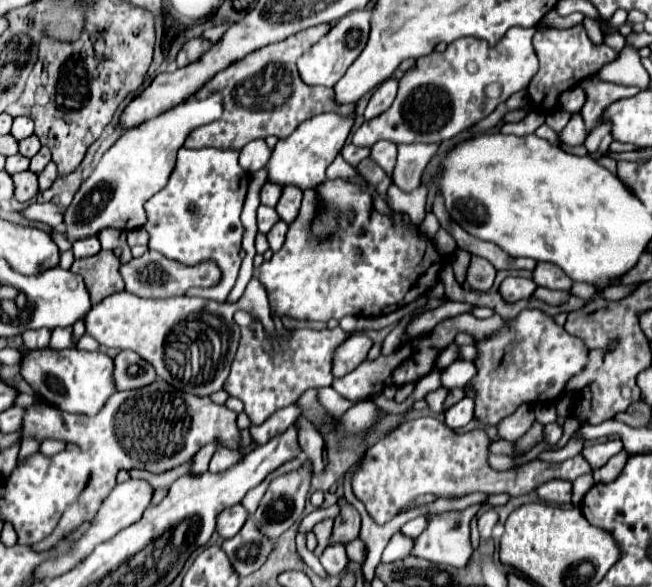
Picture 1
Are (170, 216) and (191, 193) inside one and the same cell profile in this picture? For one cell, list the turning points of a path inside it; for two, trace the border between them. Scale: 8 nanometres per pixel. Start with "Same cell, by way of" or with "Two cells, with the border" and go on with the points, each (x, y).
Same cell, by way of (180, 202)

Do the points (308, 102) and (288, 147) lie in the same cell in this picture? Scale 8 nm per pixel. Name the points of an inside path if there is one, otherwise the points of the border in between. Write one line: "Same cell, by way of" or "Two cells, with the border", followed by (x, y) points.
Two cells, with the border (279, 139), (290, 136), (299, 124), (306, 122), (309, 118), (313, 118), (313, 116), (317, 116), (317, 114), (338, 112), (339, 114), (346, 115)

